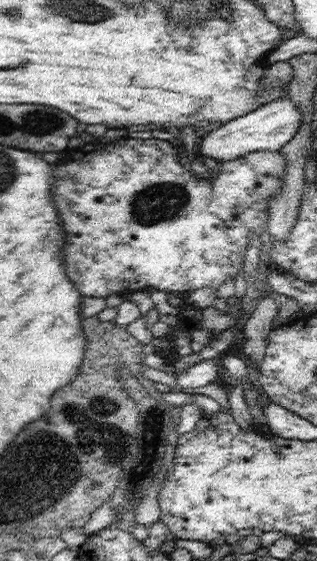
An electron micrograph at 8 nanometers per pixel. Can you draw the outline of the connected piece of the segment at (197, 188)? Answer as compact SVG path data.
M123 136L120 139L107 141L101 146L97 146L89 153L76 154L73 157L68 156L63 164L54 167L54 175L57 172L57 179L53 184L53 196L55 196L55 208L61 212L61 222L63 228L67 230L67 246L65 246L65 270L71 282L75 284L77 290L83 297L103 297L106 298L114 292L122 290L127 292L137 292L145 290L162 290L166 293L174 292L181 297L188 296L189 292L199 290L199 288L218 289L223 282L239 274L242 262L244 261L247 247L249 246L250 236L255 233L260 236L262 230L268 227L269 216L267 216L267 205L273 197L281 195L281 189L285 185L285 173L287 161L281 151L255 151L244 154L235 160L218 161L218 167L210 170L209 178L191 174L185 161L177 158L179 153L173 145L167 140L159 140L155 137L147 139L131 138Z

